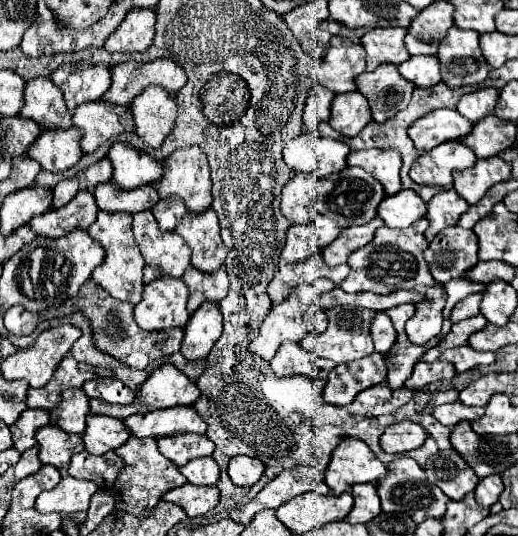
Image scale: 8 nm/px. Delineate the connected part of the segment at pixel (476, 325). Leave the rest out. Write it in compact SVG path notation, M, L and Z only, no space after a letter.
M476 315L476 317L470 317L466 321L460 321L460 323L454 323L450 333L432 349L428 349L428 353L424 353L424 361L434 361L440 357L440 353L444 353L446 349L454 349L454 347L460 347L460 345L466 345L468 343L468 337L480 329L486 327L486 317L484 315Z

